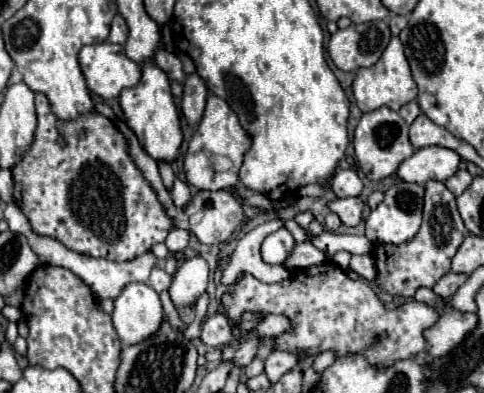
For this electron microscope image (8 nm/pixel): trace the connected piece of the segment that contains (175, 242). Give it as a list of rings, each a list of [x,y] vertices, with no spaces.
[[[172,227],[164,243],[166,243],[166,247],[174,253],[174,251],[182,251],[182,249],[188,245],[188,237],[190,237],[188,231],[178,229],[178,227]]]

